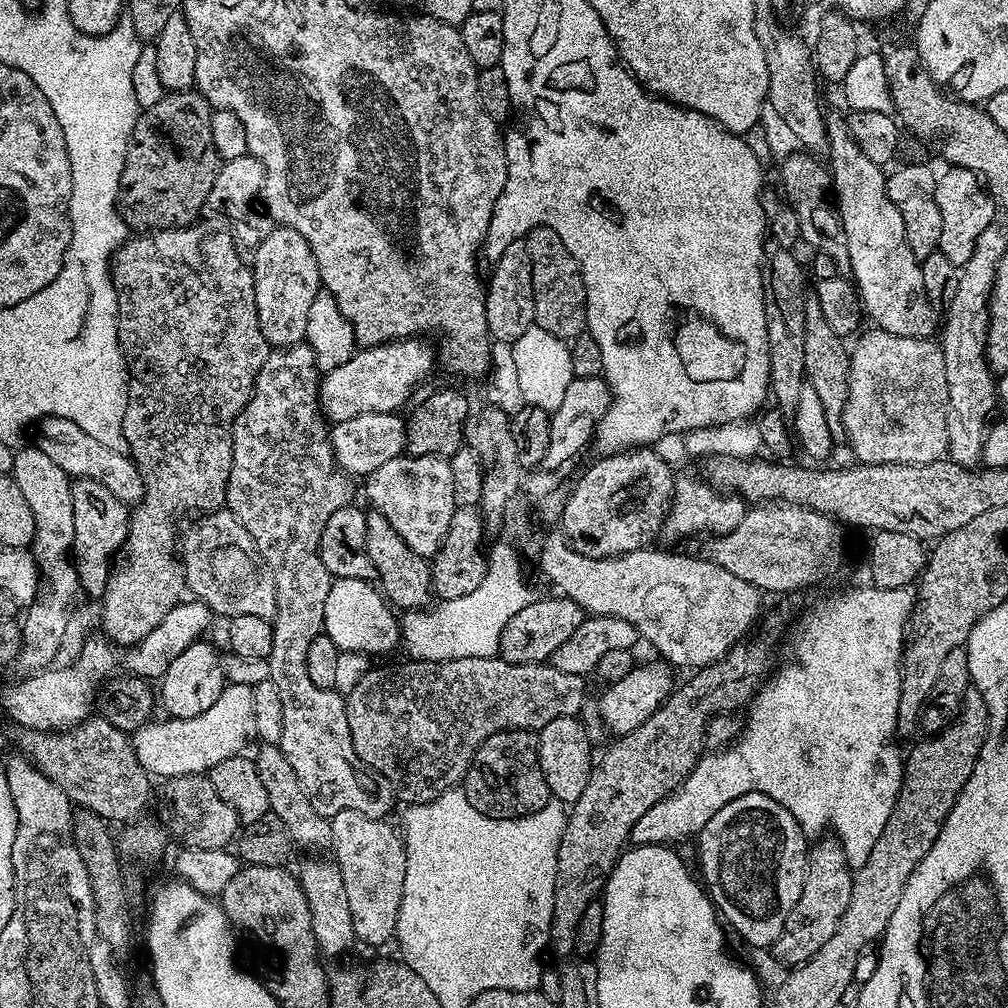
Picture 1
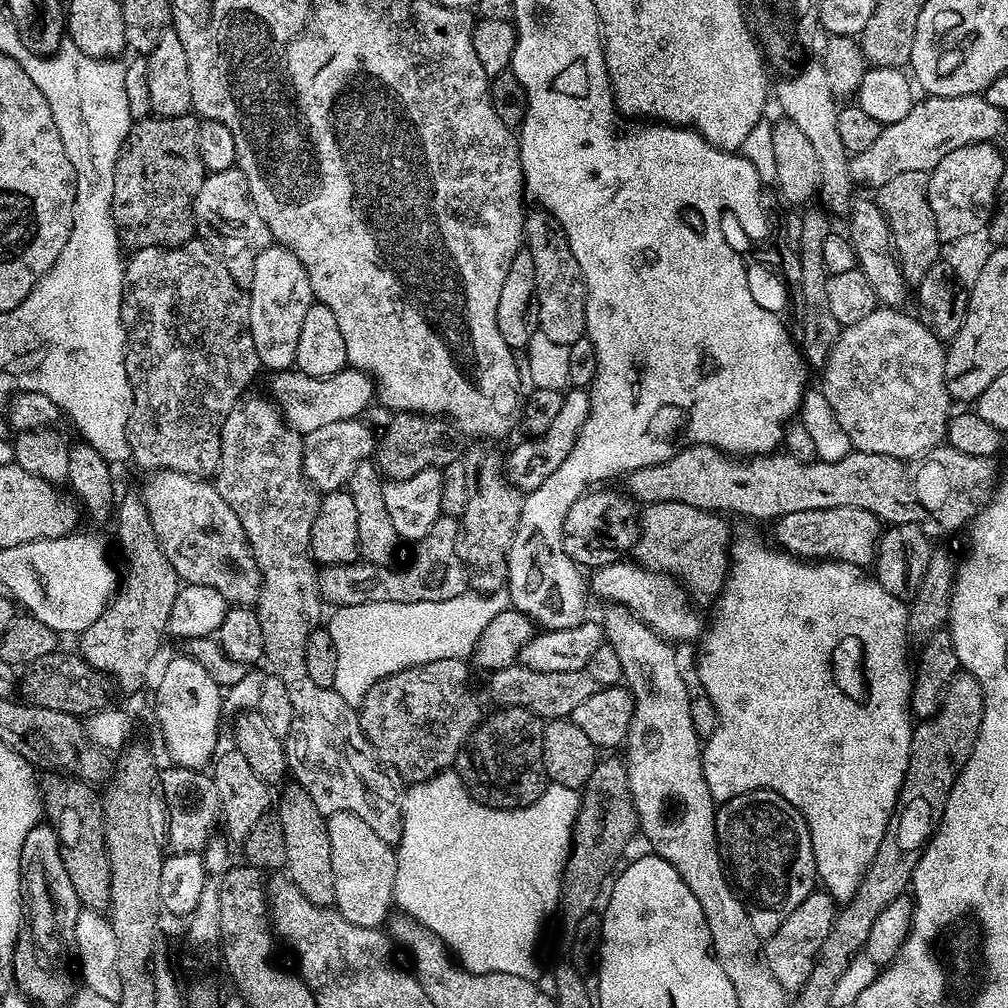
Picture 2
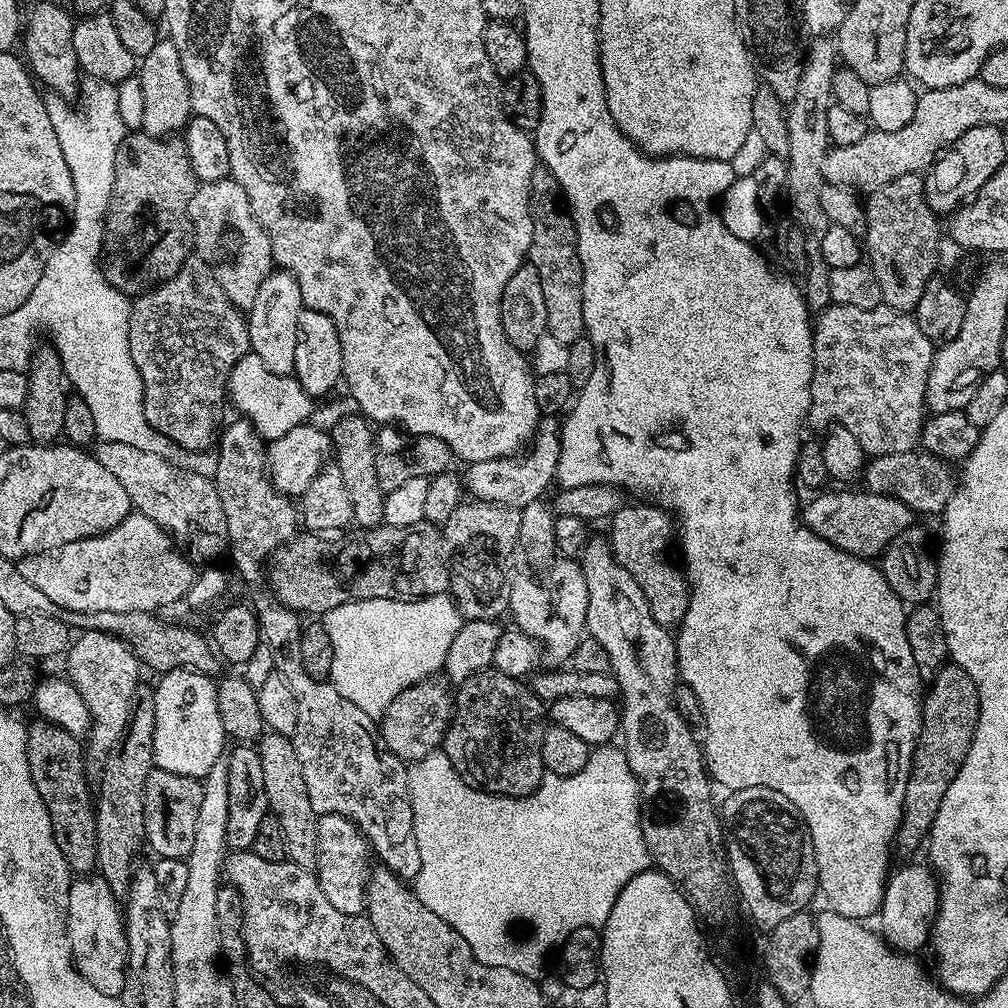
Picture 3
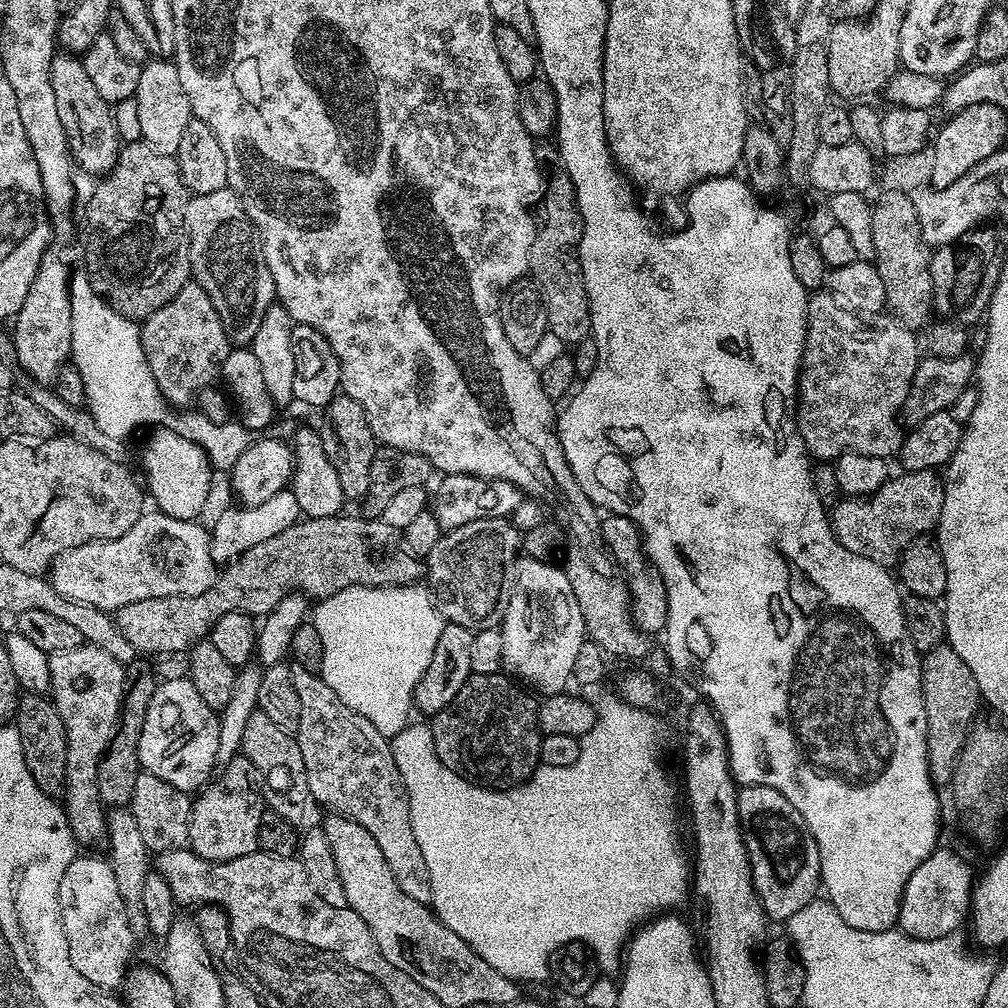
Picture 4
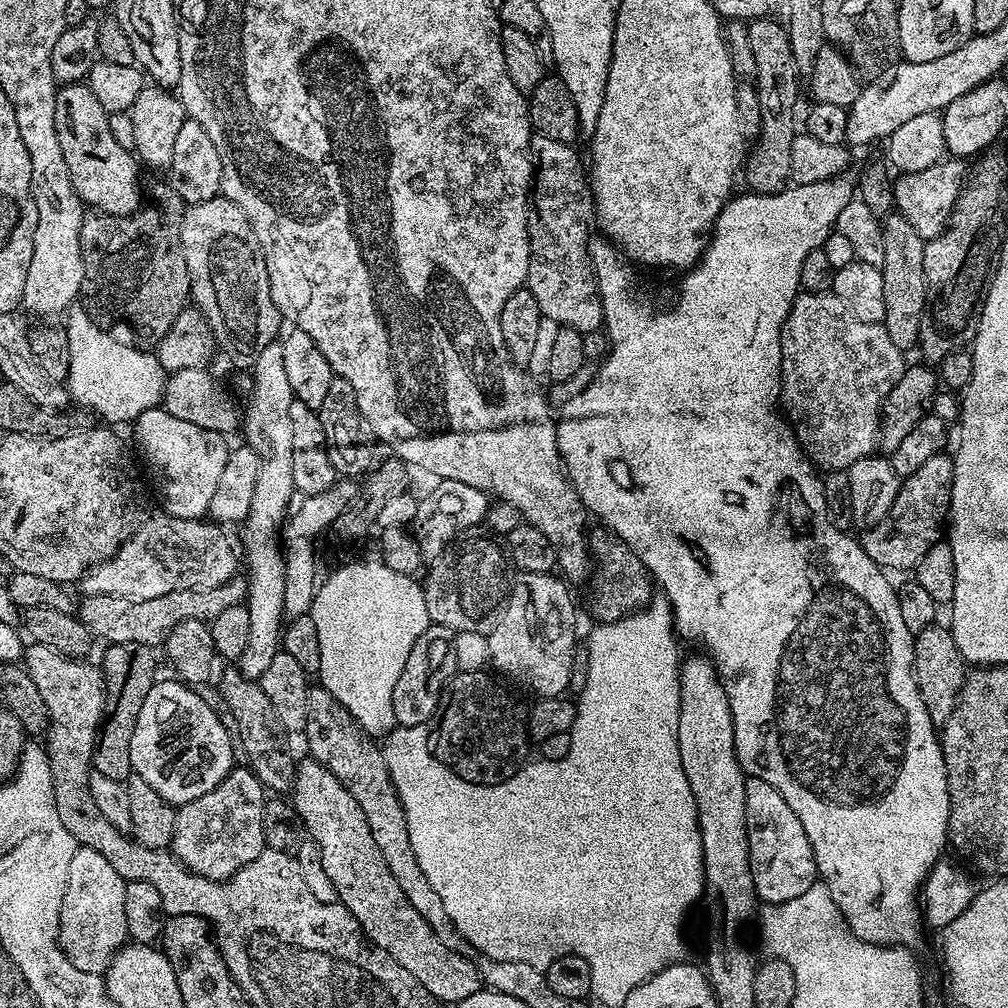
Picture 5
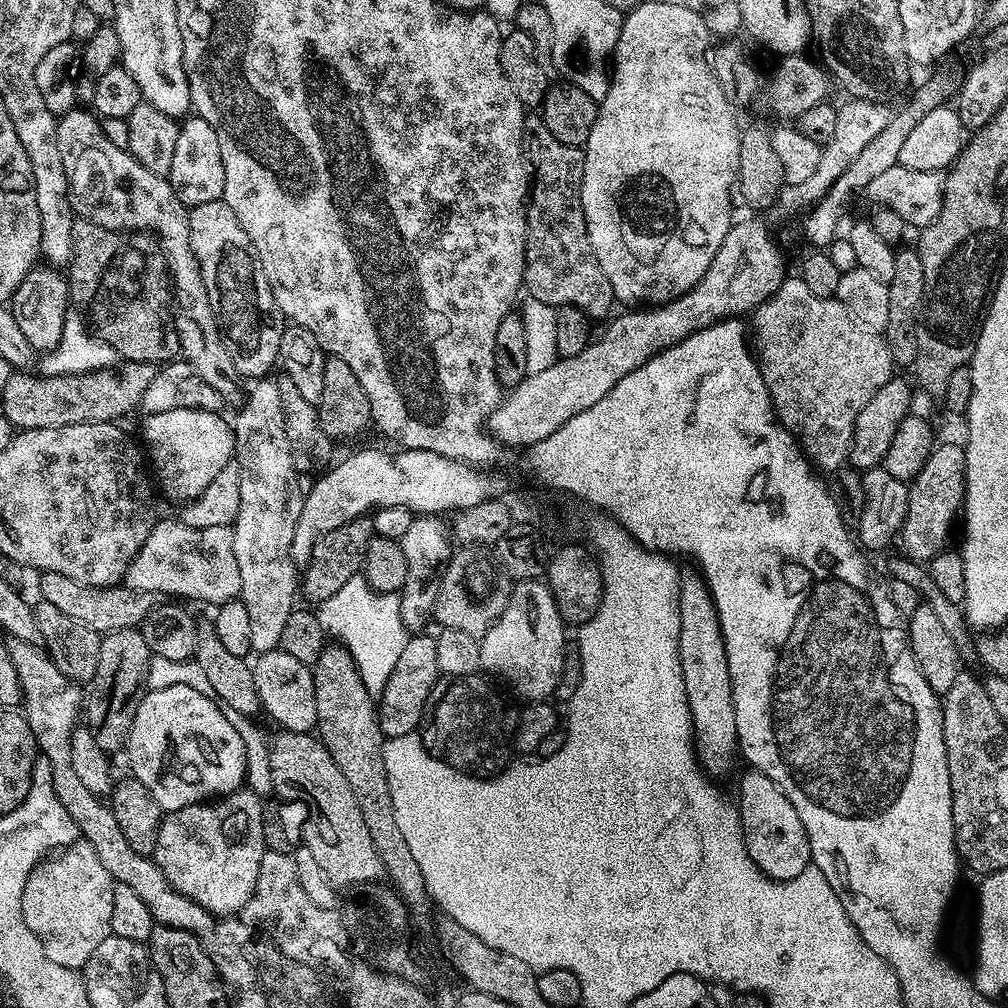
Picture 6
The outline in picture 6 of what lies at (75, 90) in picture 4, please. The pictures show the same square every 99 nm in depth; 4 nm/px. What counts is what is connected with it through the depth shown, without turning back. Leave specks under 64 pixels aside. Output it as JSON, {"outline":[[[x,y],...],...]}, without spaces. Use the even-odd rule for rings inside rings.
{"outline":[[[87,107],[71,108],[57,119],[56,141],[58,154],[62,154],[62,166],[66,169],[73,213],[79,219],[88,220],[111,232],[151,234],[166,249],[166,264],[174,281],[175,295],[202,293],[200,300],[177,299],[174,304],[172,326],[175,335],[176,332],[178,334],[181,357],[204,382],[218,390],[227,403],[239,403],[242,388],[228,374],[232,359],[221,337],[216,312],[212,309],[212,293],[205,290],[200,263],[190,246],[189,209],[172,189],[172,183],[167,176],[159,176],[142,167],[127,148],[114,146],[114,142],[106,138],[95,111]]]}

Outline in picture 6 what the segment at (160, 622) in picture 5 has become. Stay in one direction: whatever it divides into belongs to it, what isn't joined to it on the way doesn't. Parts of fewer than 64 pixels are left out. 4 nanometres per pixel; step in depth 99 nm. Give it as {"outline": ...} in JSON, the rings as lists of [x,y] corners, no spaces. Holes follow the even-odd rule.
{"outline":[[[57,572],[39,573],[38,579],[40,579],[40,594],[38,594],[40,600],[50,602],[50,606],[58,606],[62,614],[70,614],[70,618],[90,626],[90,630],[101,634],[139,628],[158,603],[153,593],[136,592],[127,586],[95,588],[82,582],[74,582],[74,578],[66,578],[66,574]]]}

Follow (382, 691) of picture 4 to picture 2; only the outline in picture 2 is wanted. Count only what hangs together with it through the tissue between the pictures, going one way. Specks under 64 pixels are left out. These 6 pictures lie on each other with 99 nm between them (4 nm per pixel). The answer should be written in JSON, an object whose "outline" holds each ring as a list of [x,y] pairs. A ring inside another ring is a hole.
{"outline":[[[469,590],[446,602],[341,605],[326,624],[337,651],[334,689],[348,705],[356,708],[376,681],[392,673],[442,659],[467,657],[475,649],[482,630],[490,626],[490,618],[509,604],[507,591],[481,594]]]}

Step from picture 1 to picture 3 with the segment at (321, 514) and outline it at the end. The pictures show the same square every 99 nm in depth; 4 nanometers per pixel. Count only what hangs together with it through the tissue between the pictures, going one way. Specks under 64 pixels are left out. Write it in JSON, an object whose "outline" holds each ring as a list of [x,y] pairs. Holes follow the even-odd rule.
{"outline":[[[236,418],[226,428],[218,436],[214,479],[222,510],[226,514],[230,556],[236,559],[236,568],[242,579],[263,581],[266,561],[277,548],[297,535],[298,508],[273,486],[266,467],[266,444],[260,441],[256,433],[259,431],[253,424],[246,419]],[[268,594],[257,598],[254,611],[260,623],[261,641],[269,648],[270,658],[274,658],[274,670],[282,678],[286,678],[286,686],[290,686],[294,702],[298,702],[298,726],[294,726],[294,734],[290,739],[294,754],[298,754],[298,762],[302,766],[302,779],[306,782],[306,794],[310,794],[310,806],[314,806],[314,810],[322,816],[342,814],[347,820],[353,820],[360,833],[368,839],[369,849],[374,853],[375,859],[380,860],[383,867],[389,868],[405,882],[415,881],[422,866],[422,856],[418,854],[412,795],[408,789],[408,768],[405,761],[389,752],[381,743],[381,729],[373,717],[342,697],[331,683],[315,680],[310,678],[310,674],[306,674],[306,666],[302,666],[304,629],[297,613]]]}

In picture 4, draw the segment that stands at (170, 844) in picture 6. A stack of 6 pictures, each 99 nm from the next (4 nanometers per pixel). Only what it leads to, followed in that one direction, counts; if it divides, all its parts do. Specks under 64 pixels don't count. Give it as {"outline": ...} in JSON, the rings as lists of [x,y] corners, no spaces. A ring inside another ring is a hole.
{"outline":[[[237,754],[219,772],[193,799],[188,844],[193,852],[207,860],[233,860],[259,849],[258,826],[266,805],[260,775],[258,770],[254,770],[254,762],[250,762],[250,758]]]}

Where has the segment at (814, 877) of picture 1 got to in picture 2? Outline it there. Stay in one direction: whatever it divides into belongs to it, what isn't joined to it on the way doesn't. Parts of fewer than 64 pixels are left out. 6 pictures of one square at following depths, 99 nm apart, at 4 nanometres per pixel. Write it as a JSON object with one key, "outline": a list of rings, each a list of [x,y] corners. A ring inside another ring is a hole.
{"outline":[[[814,890],[786,917],[786,922],[782,922],[782,926],[778,926],[778,930],[774,930],[774,934],[763,941],[764,961],[770,966],[774,978],[778,978],[778,983],[790,994],[799,992],[810,978],[816,965],[816,955],[830,934],[837,911],[837,901],[832,899],[827,890]]]}

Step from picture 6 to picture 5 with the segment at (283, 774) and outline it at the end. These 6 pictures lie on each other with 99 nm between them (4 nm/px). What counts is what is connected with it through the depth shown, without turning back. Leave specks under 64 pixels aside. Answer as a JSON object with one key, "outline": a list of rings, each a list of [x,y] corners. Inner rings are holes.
{"outline":[[[311,758],[297,763],[291,791],[296,792],[296,797],[291,797],[290,803],[296,809],[299,823],[322,854],[322,867],[330,882],[334,882],[337,901],[354,914],[369,940],[386,950],[398,966],[410,970],[441,1005],[459,1006],[462,998],[481,991],[479,967],[471,964],[467,955],[450,951],[442,938],[430,930],[430,922],[426,922],[426,918],[410,906],[406,894],[398,890],[398,882],[394,882],[394,874],[390,874],[390,866],[386,866],[386,858],[382,858],[382,850],[378,850],[378,842],[374,842],[374,834],[370,834],[370,822],[366,822],[362,806],[354,802],[354,794],[350,794],[326,766]]]}

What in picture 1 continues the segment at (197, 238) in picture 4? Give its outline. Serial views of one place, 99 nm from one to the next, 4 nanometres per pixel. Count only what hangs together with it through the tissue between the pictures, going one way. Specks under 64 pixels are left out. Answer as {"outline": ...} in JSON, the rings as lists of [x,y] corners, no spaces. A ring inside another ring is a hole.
{"outline":[[[246,155],[242,158],[223,161],[218,170],[218,174],[214,178],[214,182],[210,186],[210,194],[206,194],[206,202],[202,209],[203,219],[208,219],[209,221],[205,221],[207,221],[213,229],[228,233],[237,245],[243,246],[243,244],[245,244],[248,250],[255,249],[256,245],[261,244],[261,242],[272,233],[274,227],[273,221],[269,220],[267,215],[258,207],[263,186],[264,167],[258,158]]]}

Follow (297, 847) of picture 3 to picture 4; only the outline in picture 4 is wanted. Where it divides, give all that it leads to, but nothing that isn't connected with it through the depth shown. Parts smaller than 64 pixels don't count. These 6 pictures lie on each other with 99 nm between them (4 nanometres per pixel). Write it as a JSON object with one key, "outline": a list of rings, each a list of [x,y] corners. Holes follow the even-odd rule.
{"outline":[[[257,710],[250,714],[250,720],[246,722],[240,752],[250,758],[250,762],[254,762],[254,770],[258,770],[262,781],[264,803],[271,811],[280,816],[296,818],[310,804],[306,762],[302,762],[302,750],[298,750],[298,742],[293,733],[282,730],[282,726],[277,726],[270,718],[266,718],[266,714]]]}

